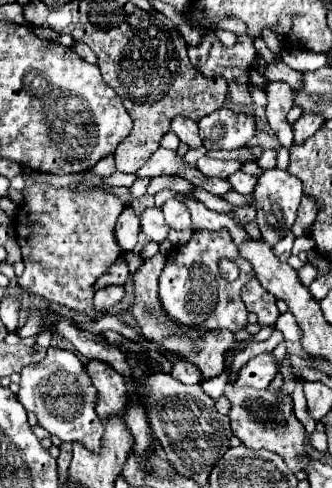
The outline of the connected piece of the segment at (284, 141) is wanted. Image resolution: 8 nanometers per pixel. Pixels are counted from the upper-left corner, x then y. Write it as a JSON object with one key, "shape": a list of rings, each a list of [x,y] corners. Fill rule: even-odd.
{"shape":[[[268,82],[266,94],[268,94],[268,106],[266,106],[268,124],[274,130],[274,134],[278,136],[280,144],[284,148],[290,148],[294,142],[294,134],[292,134],[292,126],[286,120],[286,114],[294,106],[294,102],[292,102],[294,92],[292,92],[292,88],[288,88],[286,82]]]}

